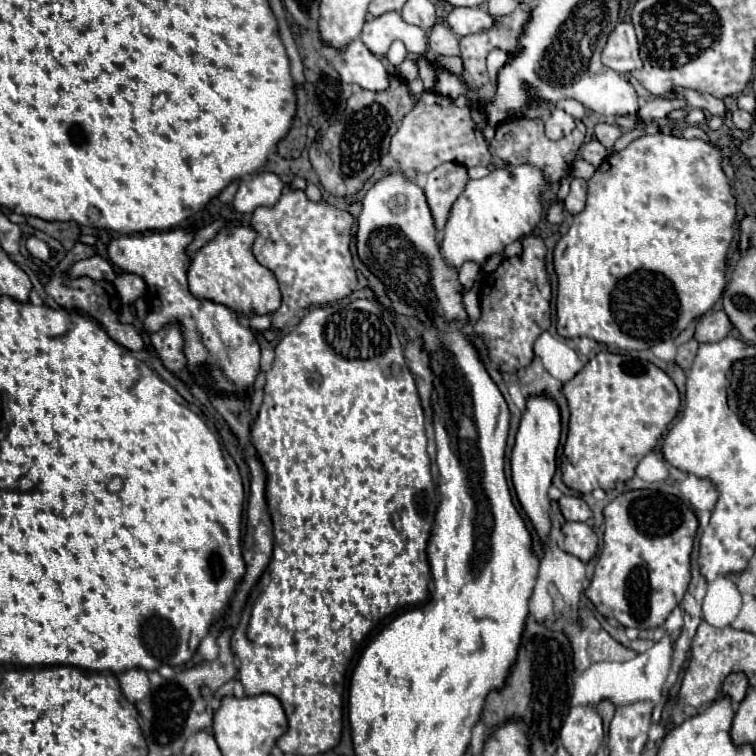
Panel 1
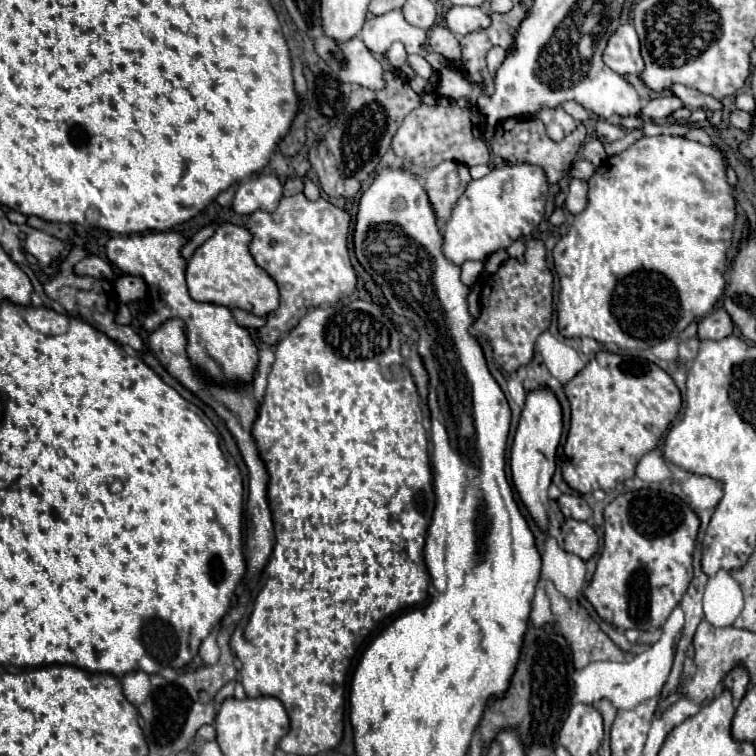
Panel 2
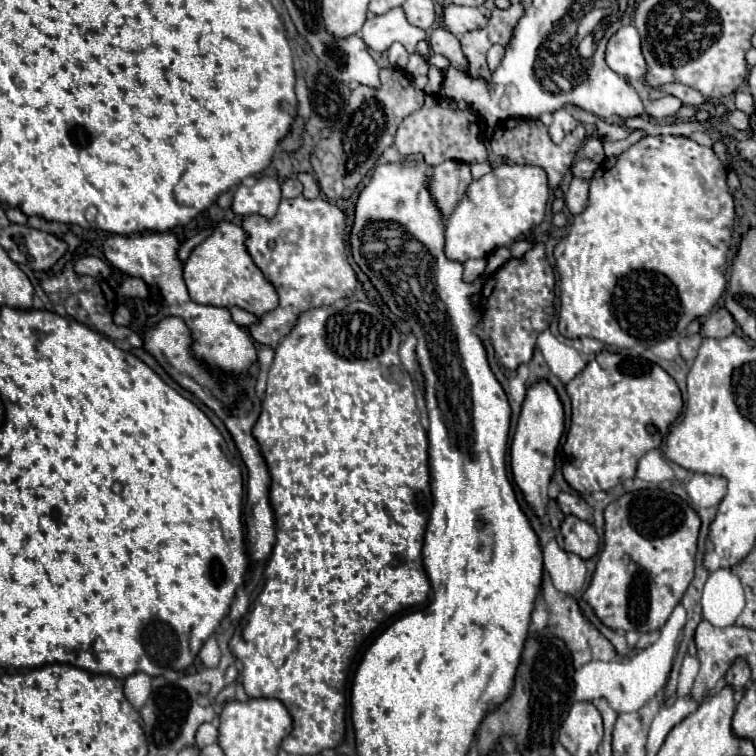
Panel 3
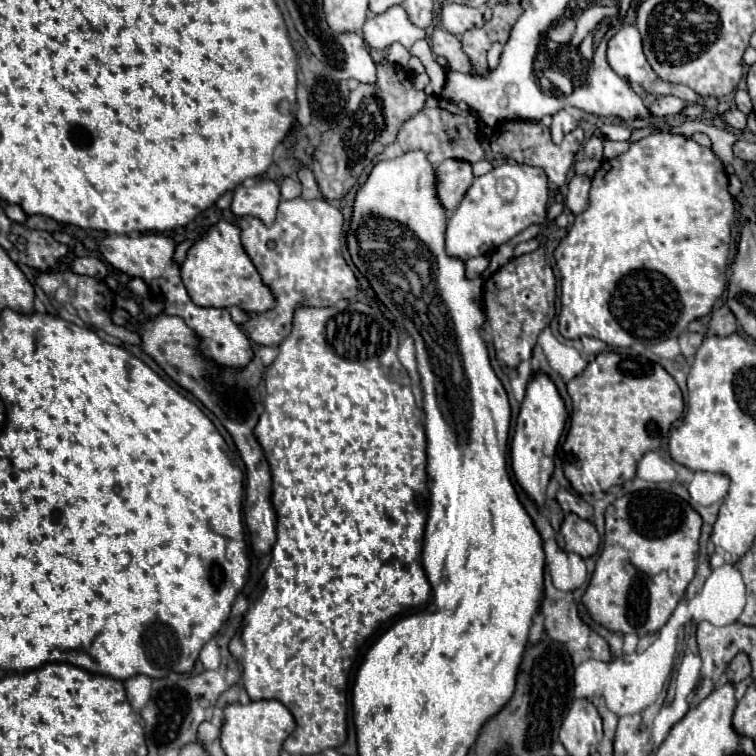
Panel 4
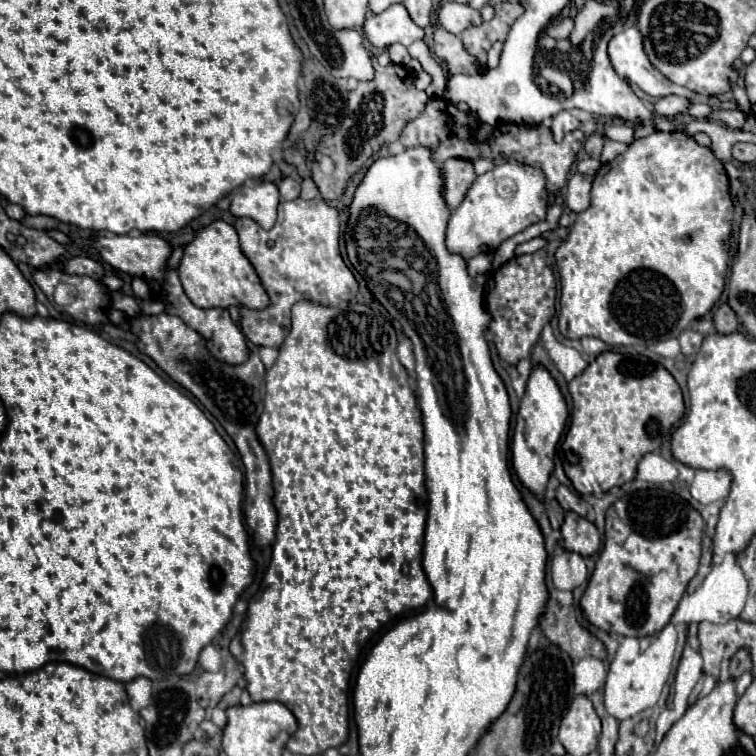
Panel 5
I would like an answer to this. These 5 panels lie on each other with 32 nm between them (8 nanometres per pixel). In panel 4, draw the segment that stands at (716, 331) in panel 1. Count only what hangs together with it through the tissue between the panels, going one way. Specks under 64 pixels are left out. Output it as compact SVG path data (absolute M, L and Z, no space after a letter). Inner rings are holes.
M720 306L710 318L710 330L716 336L728 336L728 334L736 332L736 328L738 328L736 316L730 312L728 306Z

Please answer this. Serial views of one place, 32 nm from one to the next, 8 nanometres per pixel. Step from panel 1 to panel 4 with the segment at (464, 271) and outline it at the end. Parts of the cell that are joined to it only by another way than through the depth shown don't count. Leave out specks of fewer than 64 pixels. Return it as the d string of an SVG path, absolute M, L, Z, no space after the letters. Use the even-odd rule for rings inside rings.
M476 256L476 258L468 260L468 262L466 262L468 278L476 278L476 276L480 276L480 274L488 268L488 264L490 264L490 258L488 258L488 256Z

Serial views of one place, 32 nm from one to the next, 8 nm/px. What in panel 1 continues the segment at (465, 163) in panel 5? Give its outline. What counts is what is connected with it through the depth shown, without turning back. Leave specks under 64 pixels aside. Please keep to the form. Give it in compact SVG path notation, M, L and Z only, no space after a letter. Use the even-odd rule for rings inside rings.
M444 162L426 174L424 192L432 208L432 216L436 220L438 230L444 228L452 204L462 194L468 180L470 178L468 178L466 166L456 162Z

